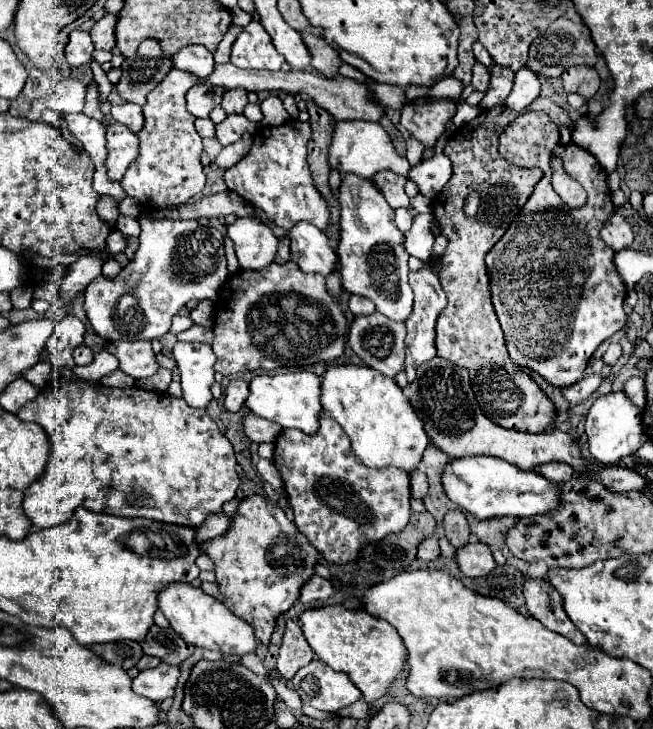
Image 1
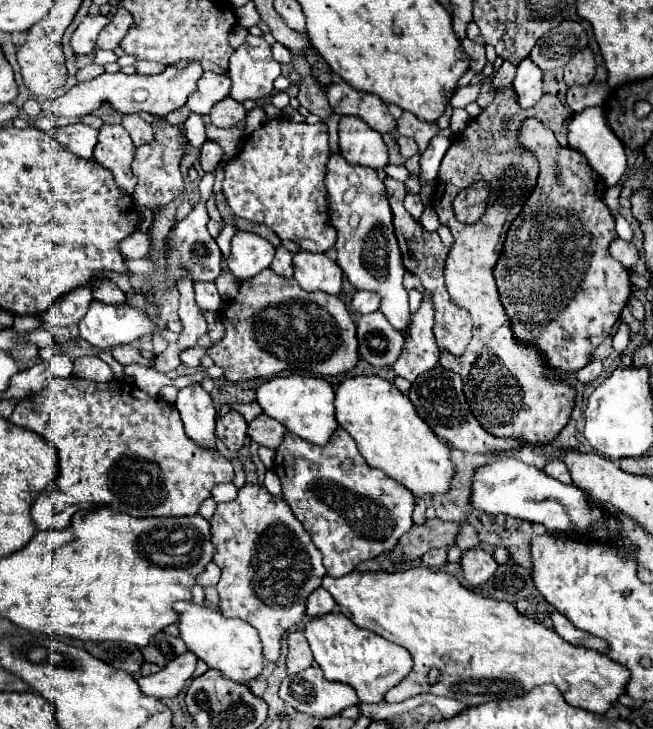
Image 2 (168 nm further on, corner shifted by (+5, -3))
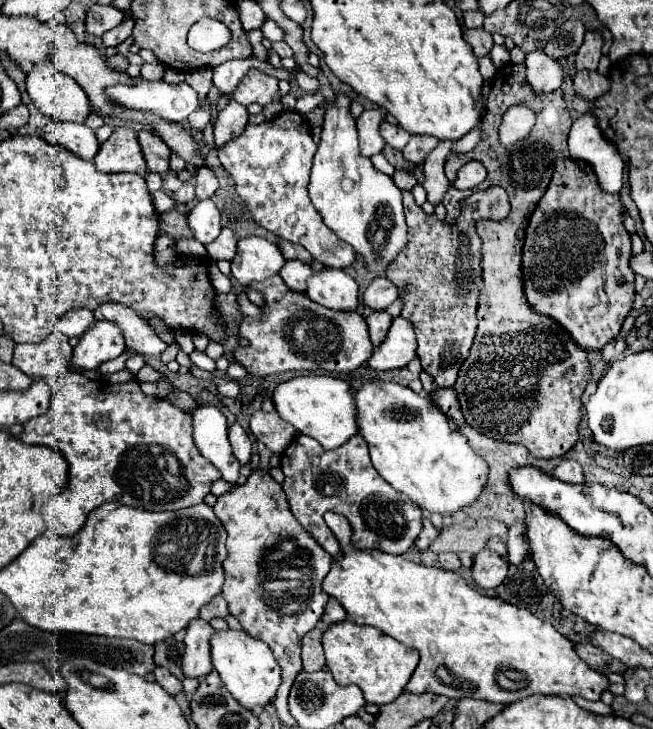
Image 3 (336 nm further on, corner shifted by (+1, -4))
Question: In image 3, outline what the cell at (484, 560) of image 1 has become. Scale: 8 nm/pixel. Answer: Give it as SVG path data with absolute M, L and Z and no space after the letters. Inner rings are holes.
M482 550L474 558L472 576L480 588L496 588L504 582L510 562L492 550Z

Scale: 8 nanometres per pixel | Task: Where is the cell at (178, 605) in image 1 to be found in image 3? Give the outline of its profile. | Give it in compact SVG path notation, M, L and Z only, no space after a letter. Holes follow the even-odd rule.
M218 630L212 642L212 664L218 670L228 692L248 710L264 708L272 704L282 682L282 670L276 658L270 654L264 642L250 638L246 632L238 630Z

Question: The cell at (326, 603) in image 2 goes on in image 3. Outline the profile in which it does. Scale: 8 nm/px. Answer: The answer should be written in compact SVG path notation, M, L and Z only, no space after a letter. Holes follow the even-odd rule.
M330 598L328 606L326 606L326 612L322 616L322 624L324 626L332 626L332 624L336 624L340 620L346 620L346 610L334 598Z

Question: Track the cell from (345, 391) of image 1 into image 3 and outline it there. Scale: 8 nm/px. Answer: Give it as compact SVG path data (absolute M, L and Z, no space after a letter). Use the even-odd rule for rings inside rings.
M366 382L356 392L360 434L370 446L376 472L416 506L450 516L472 504L488 482L488 464L454 430L426 392L416 394L396 382Z

